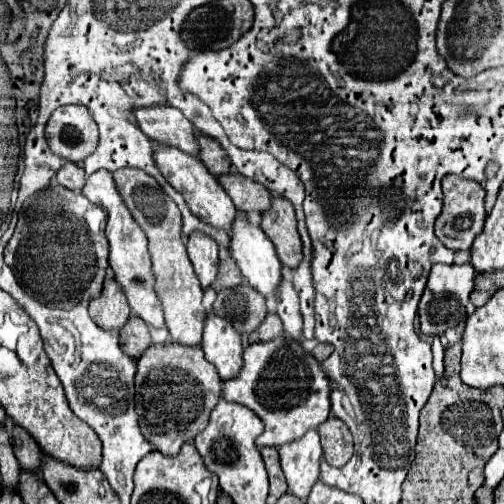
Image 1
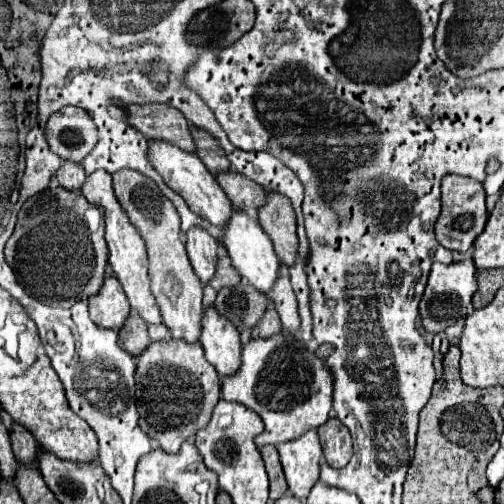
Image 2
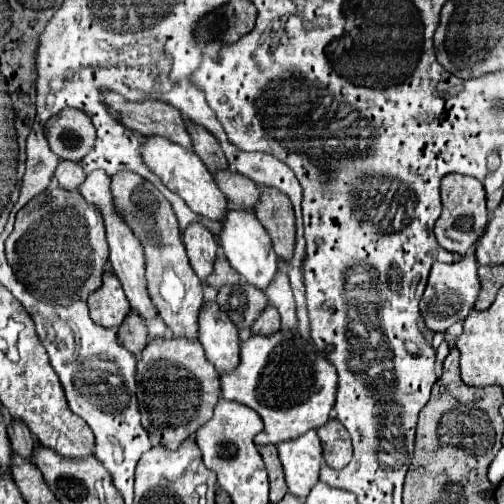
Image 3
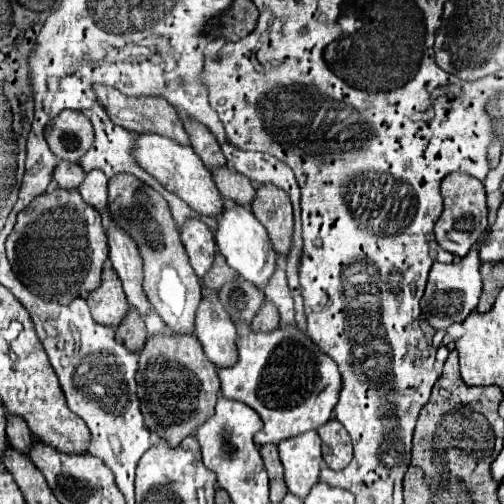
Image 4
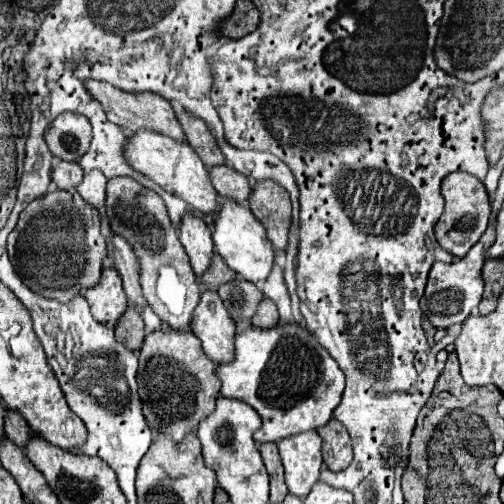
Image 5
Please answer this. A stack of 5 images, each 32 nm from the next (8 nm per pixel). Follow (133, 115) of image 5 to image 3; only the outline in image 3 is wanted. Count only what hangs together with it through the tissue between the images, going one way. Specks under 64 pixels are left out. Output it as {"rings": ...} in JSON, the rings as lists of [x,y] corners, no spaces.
{"rings":[[[104,90],[104,104],[114,108],[120,124],[144,136],[162,136],[184,148],[192,148],[180,112],[162,100],[126,100],[116,92]]]}

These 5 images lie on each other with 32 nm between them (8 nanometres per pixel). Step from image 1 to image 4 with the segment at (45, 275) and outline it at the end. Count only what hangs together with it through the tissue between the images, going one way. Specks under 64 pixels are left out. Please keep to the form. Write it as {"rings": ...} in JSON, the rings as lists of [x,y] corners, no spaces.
{"rings":[[[54,188],[34,198],[18,214],[18,222],[6,240],[6,252],[16,276],[32,294],[44,300],[54,300],[58,304],[70,304],[76,296],[86,298],[90,290],[100,286],[102,264],[108,258],[108,244],[106,244],[106,234],[102,232],[100,212],[90,204],[86,204],[78,194],[78,190]]]}

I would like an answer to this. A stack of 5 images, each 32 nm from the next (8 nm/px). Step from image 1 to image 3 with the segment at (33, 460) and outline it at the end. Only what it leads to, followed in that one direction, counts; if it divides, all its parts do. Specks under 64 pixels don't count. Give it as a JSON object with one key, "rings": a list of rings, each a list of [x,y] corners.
{"rings":[[[14,420],[8,424],[8,438],[10,438],[10,446],[12,450],[22,456],[22,458],[32,458],[32,452],[36,448],[36,440],[32,436],[32,432],[28,430],[26,424],[22,424],[20,420]]]}

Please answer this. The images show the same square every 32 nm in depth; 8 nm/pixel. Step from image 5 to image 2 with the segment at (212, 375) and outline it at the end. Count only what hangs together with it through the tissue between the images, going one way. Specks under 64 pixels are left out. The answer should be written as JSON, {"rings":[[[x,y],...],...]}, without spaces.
{"rings":[[[160,340],[152,342],[140,356],[136,368],[136,404],[140,412],[140,426],[144,432],[166,452],[178,452],[184,440],[192,440],[200,428],[210,422],[212,410],[220,400],[220,376],[214,366],[204,358],[202,346],[188,344],[184,340]]]}

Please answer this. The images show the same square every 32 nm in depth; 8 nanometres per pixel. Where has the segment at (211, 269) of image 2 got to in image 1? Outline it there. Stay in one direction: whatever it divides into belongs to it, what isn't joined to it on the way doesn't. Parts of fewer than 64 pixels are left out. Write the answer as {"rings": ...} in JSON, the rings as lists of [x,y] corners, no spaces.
{"rings":[[[192,232],[188,236],[188,256],[194,266],[196,276],[200,278],[202,288],[208,288],[218,272],[218,244],[204,232]]]}

